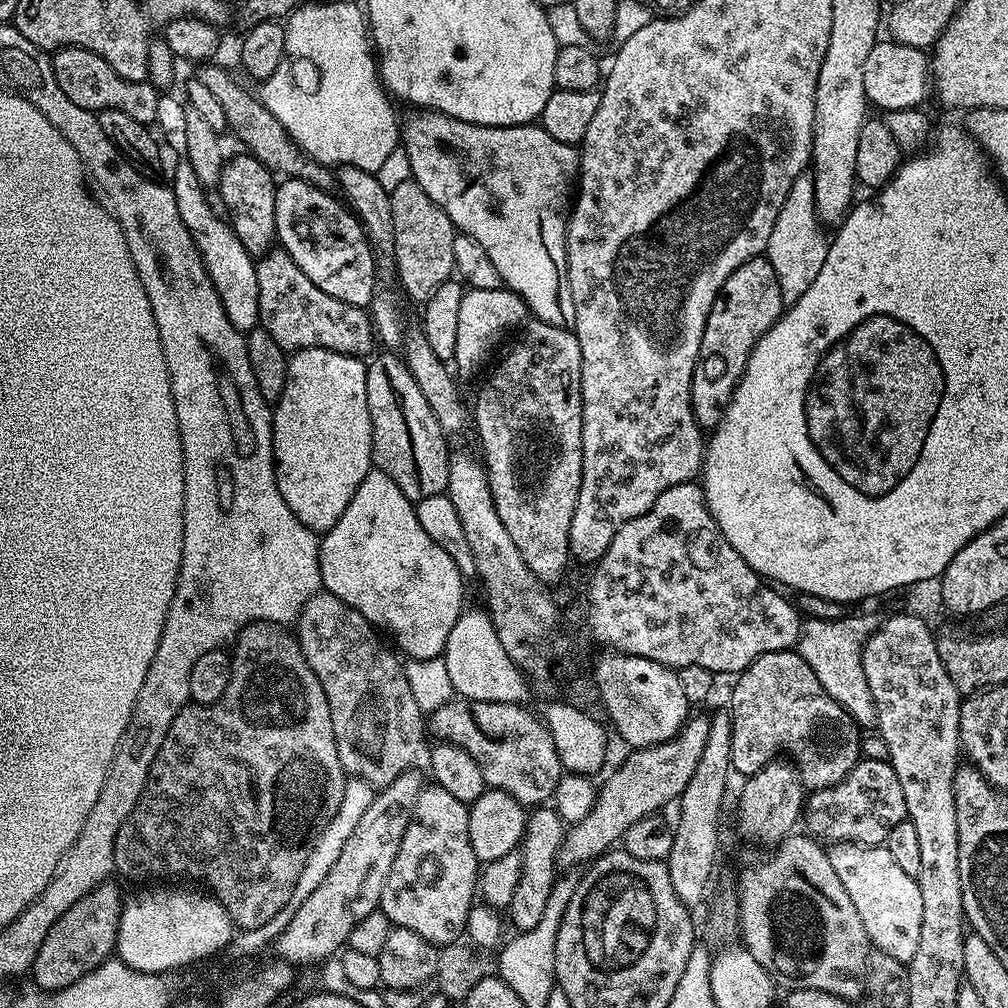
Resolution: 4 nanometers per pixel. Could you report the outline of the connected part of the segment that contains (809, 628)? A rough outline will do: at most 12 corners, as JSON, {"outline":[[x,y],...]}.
{"outline":[[876,614],[801,623],[796,650],[863,729],[877,714],[862,650]]}

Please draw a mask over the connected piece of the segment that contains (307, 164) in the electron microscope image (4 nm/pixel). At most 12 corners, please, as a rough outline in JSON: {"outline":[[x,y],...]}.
{"outline":[[216,62],[198,78],[231,135],[277,177],[335,193],[338,176],[310,159],[255,95]]}

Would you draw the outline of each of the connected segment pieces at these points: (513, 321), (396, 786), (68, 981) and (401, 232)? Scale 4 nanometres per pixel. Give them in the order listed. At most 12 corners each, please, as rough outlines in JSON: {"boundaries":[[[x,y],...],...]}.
{"boundaries":[[[503,286],[468,288],[458,310],[452,355],[474,375],[500,339],[529,316]],[[426,780],[373,795],[274,949],[317,965],[380,907]],[[122,895],[78,898],[46,934],[33,985],[60,992],[116,950]],[[413,179],[390,193],[395,275],[423,302],[453,279],[446,210]]]}

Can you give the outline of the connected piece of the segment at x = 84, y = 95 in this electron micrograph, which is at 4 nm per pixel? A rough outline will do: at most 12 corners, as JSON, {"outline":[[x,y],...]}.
{"outline":[[59,47],[58,90],[87,112],[122,110],[155,125],[161,93],[98,54]]}

